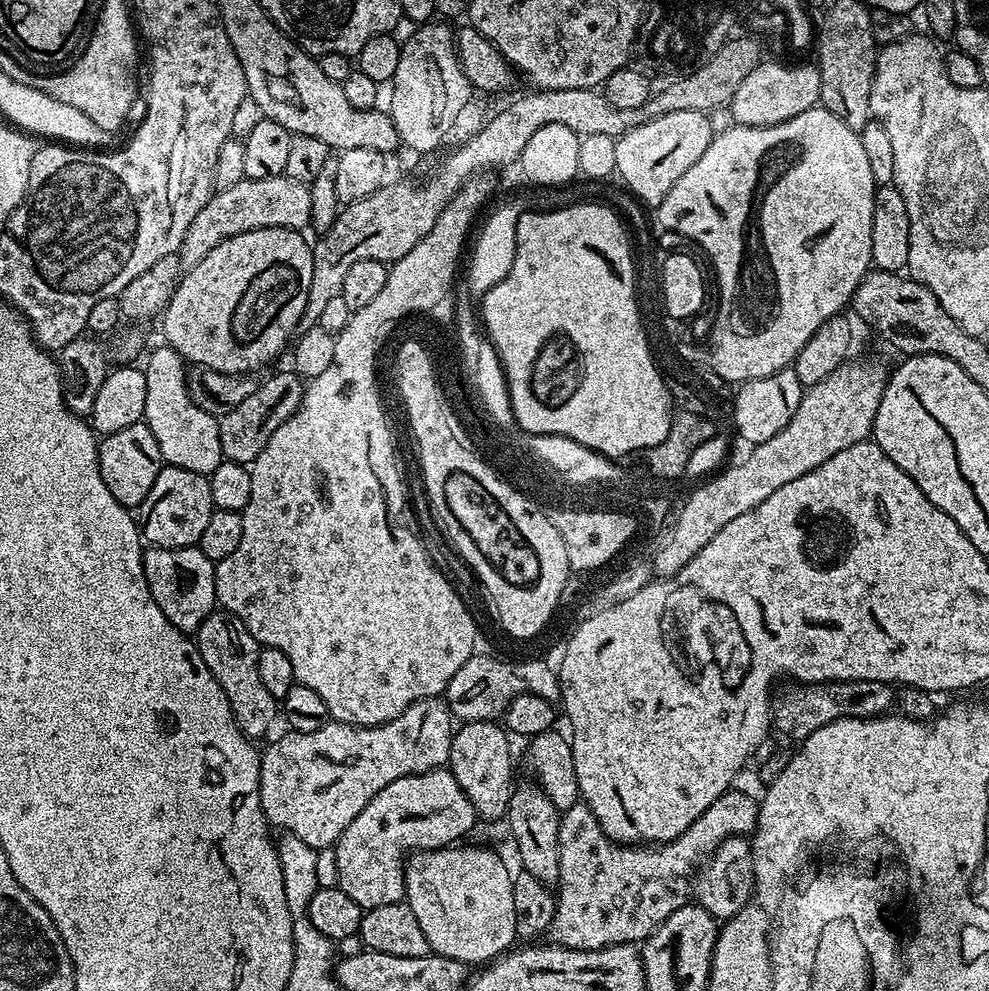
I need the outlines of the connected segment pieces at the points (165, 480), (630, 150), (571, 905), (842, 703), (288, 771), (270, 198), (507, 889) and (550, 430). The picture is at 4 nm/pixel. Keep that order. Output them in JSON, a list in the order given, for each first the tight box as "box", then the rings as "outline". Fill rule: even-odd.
[{"box":[139,466,213,548],"outline":[[[171,466],[161,467],[158,478],[154,478],[154,486],[150,486],[150,494],[146,494],[144,503],[140,505],[139,515],[144,515],[144,524],[142,520],[142,536],[151,547],[154,548],[191,548],[199,545],[202,538],[202,530],[206,530],[206,522],[210,522],[210,514],[213,511],[212,499],[210,498],[210,486],[208,485],[208,476],[202,472],[195,472],[194,470],[182,470],[181,468],[174,468]]]},{"box":[618,110,713,206],"outline":[[[674,110],[674,114],[662,114],[653,120],[647,120],[637,128],[618,137],[619,179],[624,179],[623,186],[641,205],[655,206],[670,194],[674,182],[706,154],[713,138],[712,122],[705,113],[694,110]]]},{"box":[547,790,760,952],"outline":[[[729,790],[721,794],[678,838],[668,844],[655,846],[617,844],[604,833],[598,818],[594,818],[594,814],[583,802],[563,809],[558,830],[560,883],[555,893],[554,922],[547,931],[551,943],[559,944],[561,948],[593,952],[612,944],[636,944],[647,940],[659,924],[674,914],[674,910],[689,903],[690,881],[705,857],[715,852],[727,836],[747,837],[757,831],[760,819],[757,801],[752,801],[744,792],[736,791]]]},{"box":[772,680,892,738],"outline":[[[829,680],[827,684],[806,684],[796,682],[785,692],[777,691],[772,701],[772,719],[775,731],[788,736],[803,738],[826,726],[831,720],[843,716],[877,717],[885,715],[892,704],[891,683],[882,680]]]},{"box":[260,698,454,849],"outline":[[[440,698],[415,700],[407,710],[398,714],[398,718],[370,728],[361,728],[354,724],[329,722],[322,726],[322,730],[310,730],[310,734],[302,734],[291,730],[285,731],[285,736],[278,737],[268,749],[263,749],[260,757],[260,808],[264,811],[264,819],[268,821],[273,829],[280,832],[289,832],[298,838],[302,838],[302,842],[306,842],[306,846],[314,849],[331,848],[335,845],[336,839],[346,830],[346,826],[350,826],[350,822],[354,822],[354,818],[358,818],[358,814],[362,814],[362,810],[366,810],[366,802],[370,802],[370,798],[374,798],[374,794],[378,794],[378,790],[386,790],[386,786],[390,786],[390,782],[398,782],[398,778],[406,778],[414,774],[429,772],[435,768],[445,767],[450,754],[453,731],[454,717],[448,711],[447,704]]]},{"box":[178,176,312,269],"outline":[[[275,176],[274,178],[262,178],[261,180],[242,179],[230,189],[213,191],[211,198],[194,214],[194,222],[190,222],[190,228],[186,230],[184,241],[180,244],[178,253],[181,269],[192,268],[214,246],[218,246],[223,240],[234,238],[238,234],[246,234],[250,230],[259,228],[290,228],[304,230],[309,227],[312,215],[310,214],[309,185],[296,184],[287,176]]]},{"box":[404,847,517,966],"outline":[[[460,847],[413,851],[404,865],[404,895],[410,910],[414,910],[414,918],[418,918],[418,926],[422,926],[422,934],[426,934],[429,949],[435,955],[469,966],[480,966],[507,953],[513,947],[512,940],[517,939],[513,873],[508,872],[503,858],[488,848]]]},{"box":[482,202,674,458],"outline":[[[581,202],[553,211],[531,211],[524,210],[520,214],[512,269],[506,274],[506,278],[502,278],[502,282],[495,284],[489,292],[483,293],[482,324],[497,355],[508,352],[506,361],[510,356],[518,360],[532,360],[534,348],[538,348],[540,344],[538,340],[542,340],[548,332],[572,336],[574,340],[580,340],[580,362],[576,362],[576,366],[580,364],[580,368],[574,370],[572,364],[568,366],[568,370],[564,368],[564,372],[560,368],[562,362],[570,362],[574,346],[570,346],[568,350],[566,344],[556,342],[546,350],[540,350],[544,354],[536,356],[538,360],[534,360],[540,364],[536,392],[540,400],[560,406],[560,412],[564,412],[556,414],[556,418],[523,420],[521,427],[528,432],[542,433],[545,436],[564,436],[591,448],[601,456],[611,458],[627,456],[639,448],[658,446],[667,438],[674,411],[668,407],[668,396],[661,387],[659,376],[653,371],[652,361],[648,359],[648,351],[637,323],[632,298],[631,264],[621,228],[617,227],[616,220],[608,212],[601,211],[601,208],[585,208]],[[540,378],[550,378],[548,382],[552,382],[554,392],[544,392],[544,388],[550,386],[544,384],[546,380]]]}]

